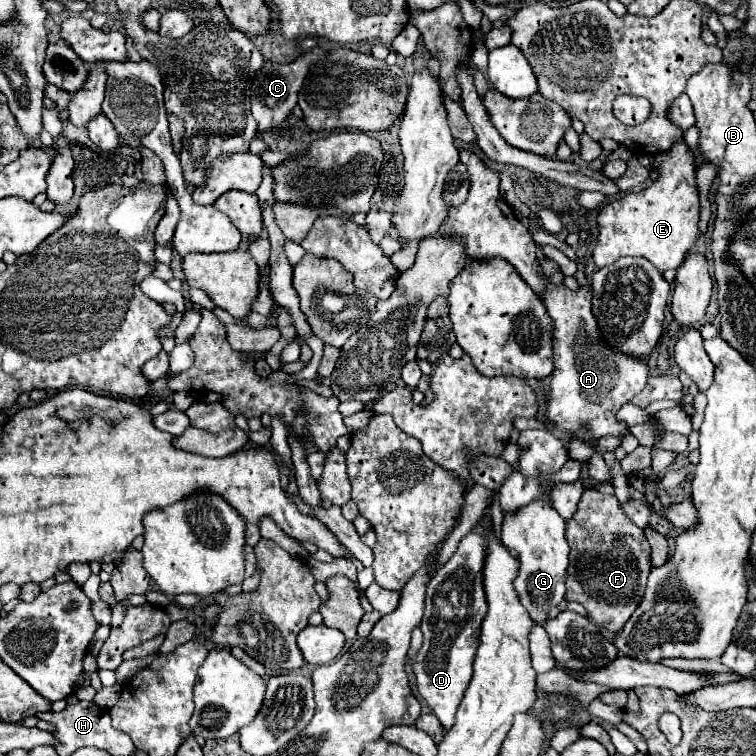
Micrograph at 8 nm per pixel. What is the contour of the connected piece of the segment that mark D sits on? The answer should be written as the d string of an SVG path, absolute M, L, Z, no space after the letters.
M475 526L457 546L453 558L443 564L427 584L425 614L421 620L423 646L411 660L417 692L429 704L431 712L439 718L447 732L455 724L457 708L473 676L473 660L479 646L481 620L487 614L487 602L483 592L483 558L485 558L485 534L481 526Z

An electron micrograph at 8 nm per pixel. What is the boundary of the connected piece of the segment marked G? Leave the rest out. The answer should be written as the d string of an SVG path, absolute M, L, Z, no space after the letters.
M533 500L519 508L517 512L503 514L501 542L517 554L521 566L515 580L521 604L535 622L541 622L545 614L559 606L565 594L565 576L569 564L569 544L565 540L565 520L543 500Z

